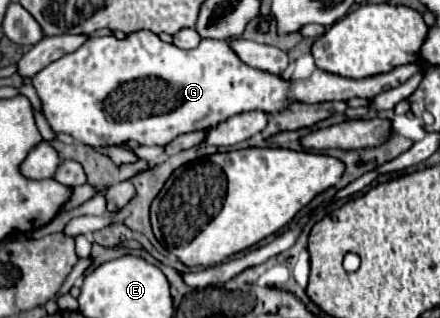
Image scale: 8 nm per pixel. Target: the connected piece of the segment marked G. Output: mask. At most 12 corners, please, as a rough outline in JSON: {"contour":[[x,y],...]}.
{"contour":[[90,36],[32,84],[56,134],[164,146],[242,112],[374,98],[418,70],[294,82],[226,40]]}

